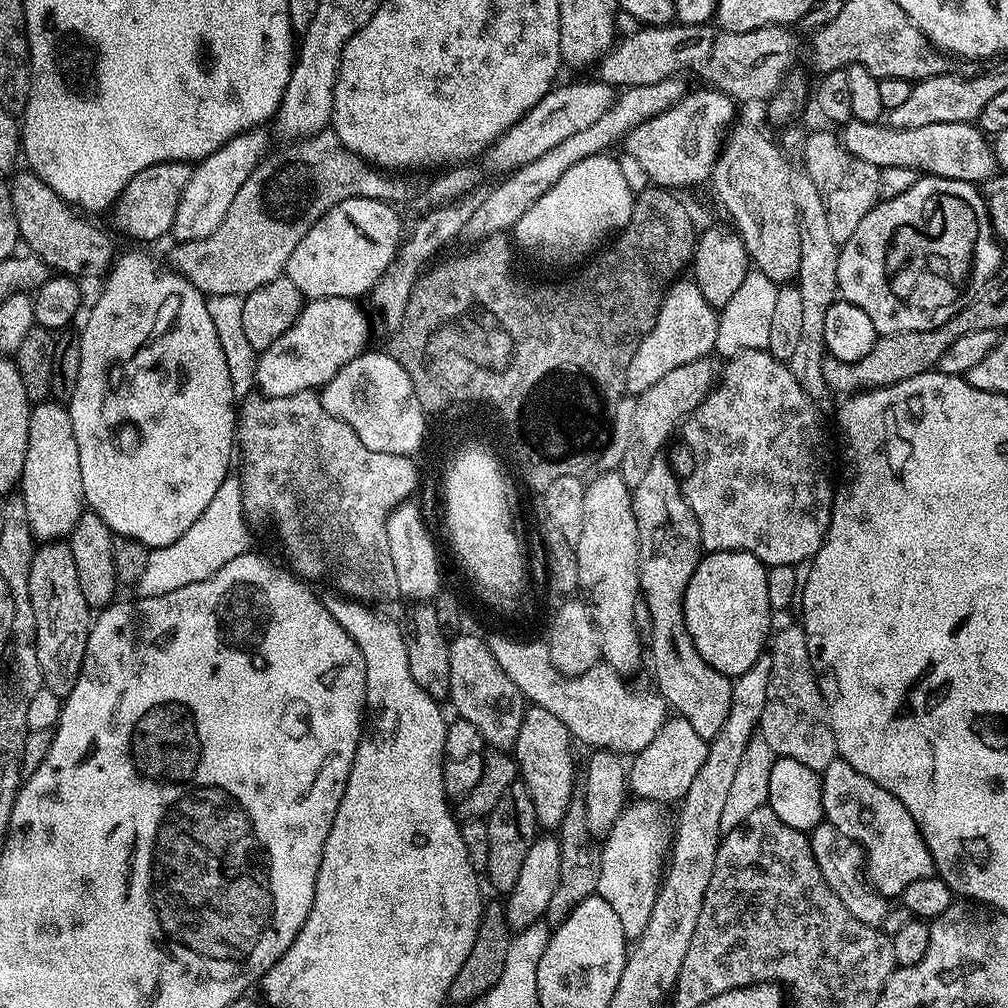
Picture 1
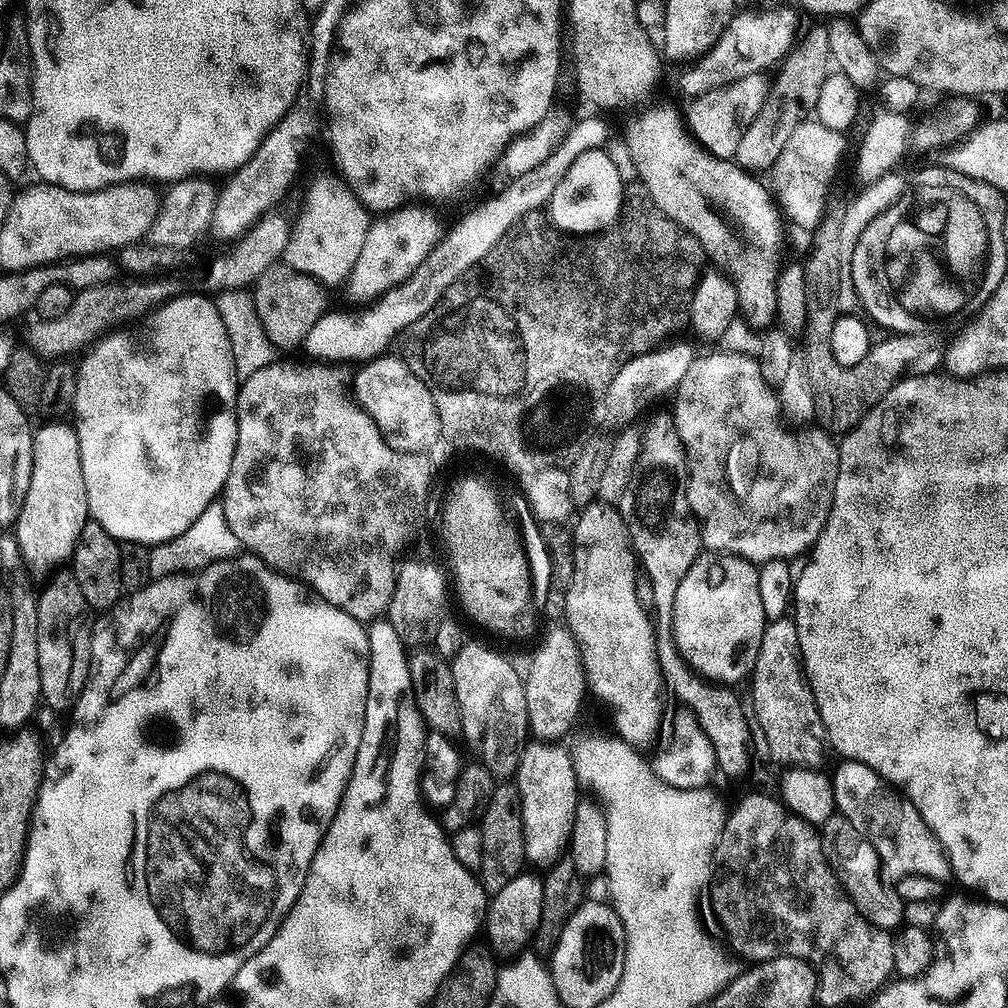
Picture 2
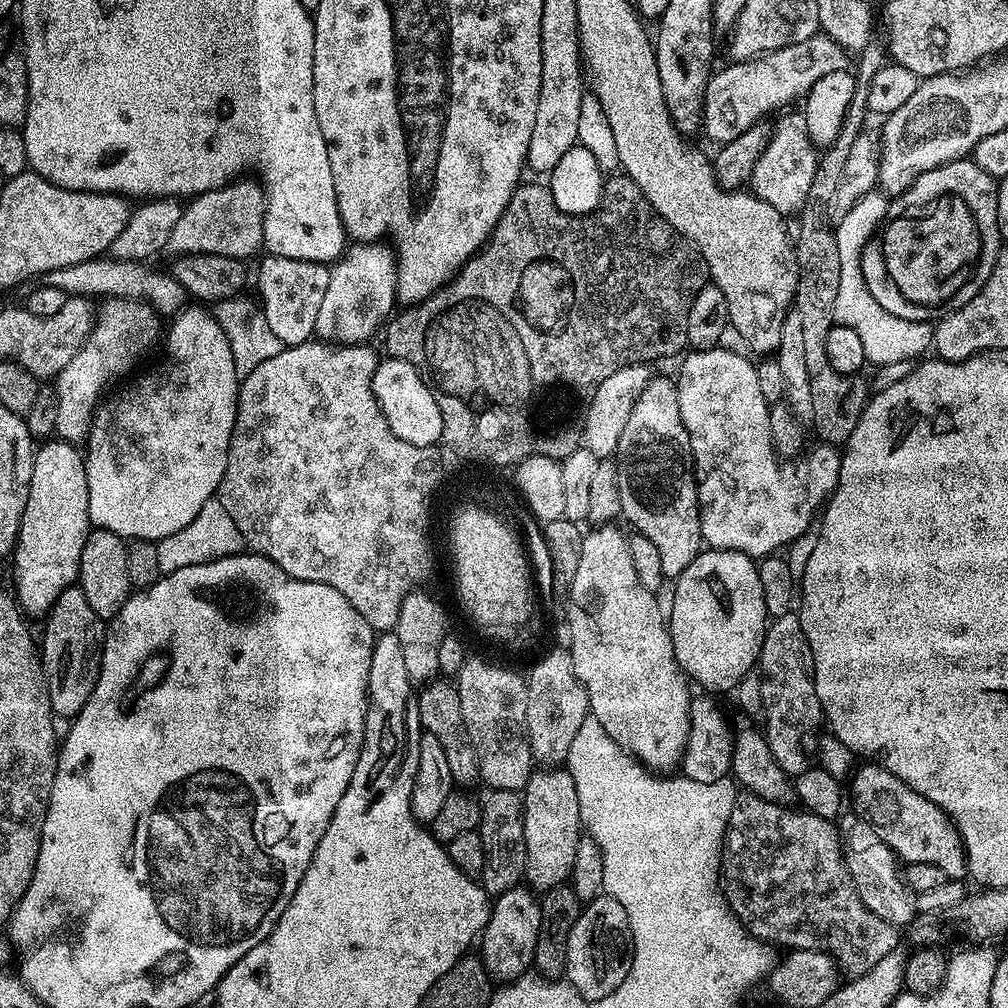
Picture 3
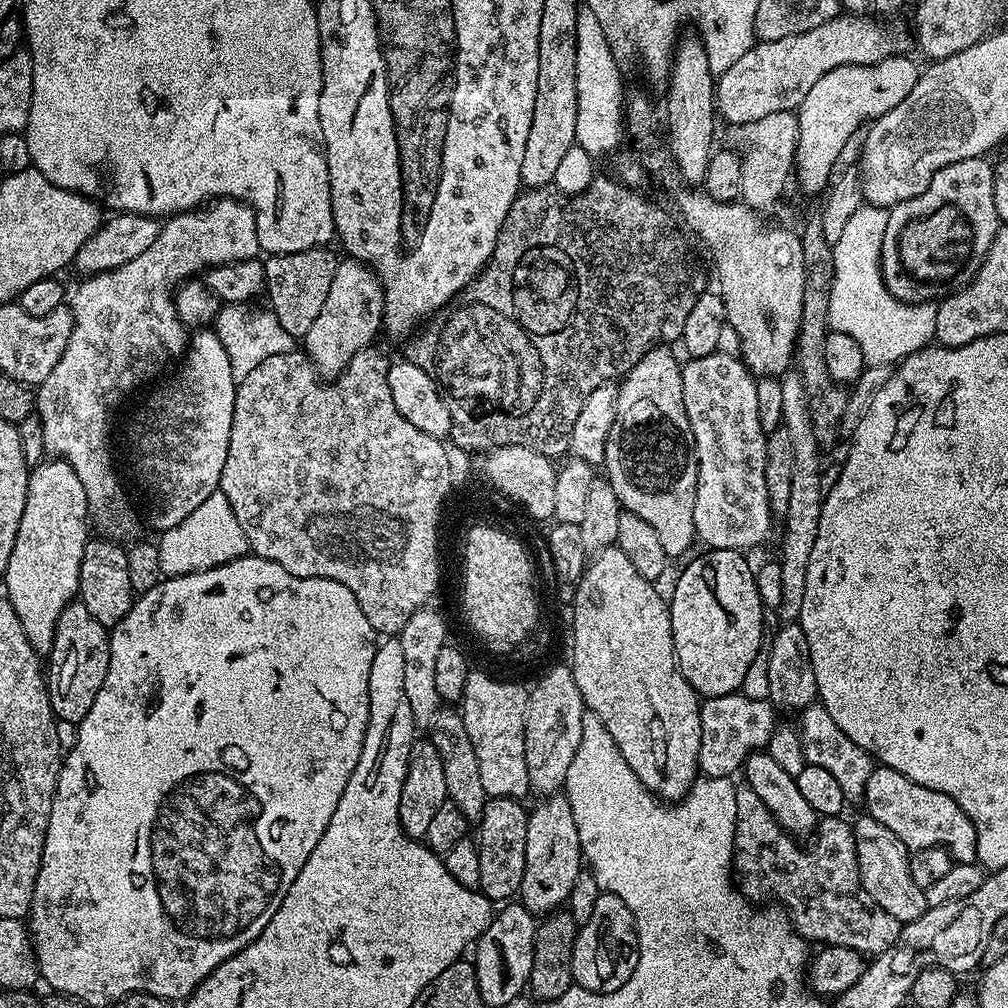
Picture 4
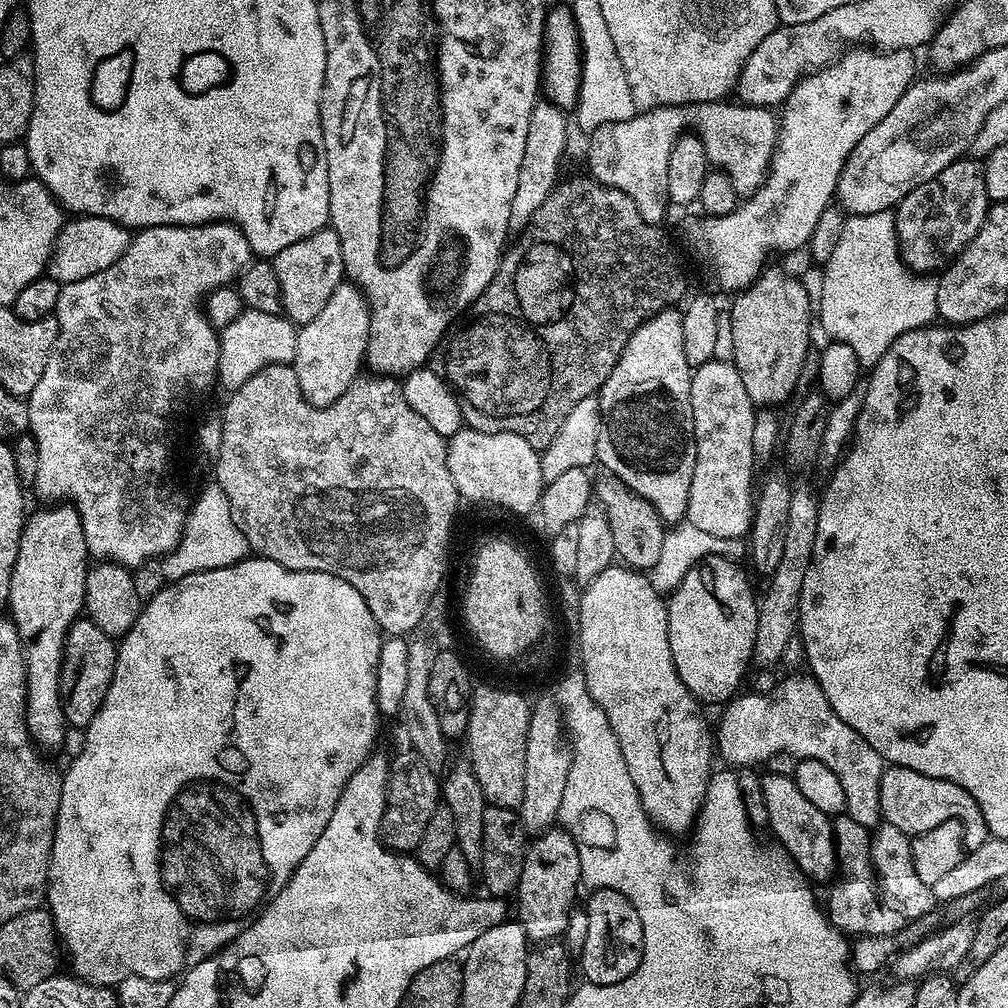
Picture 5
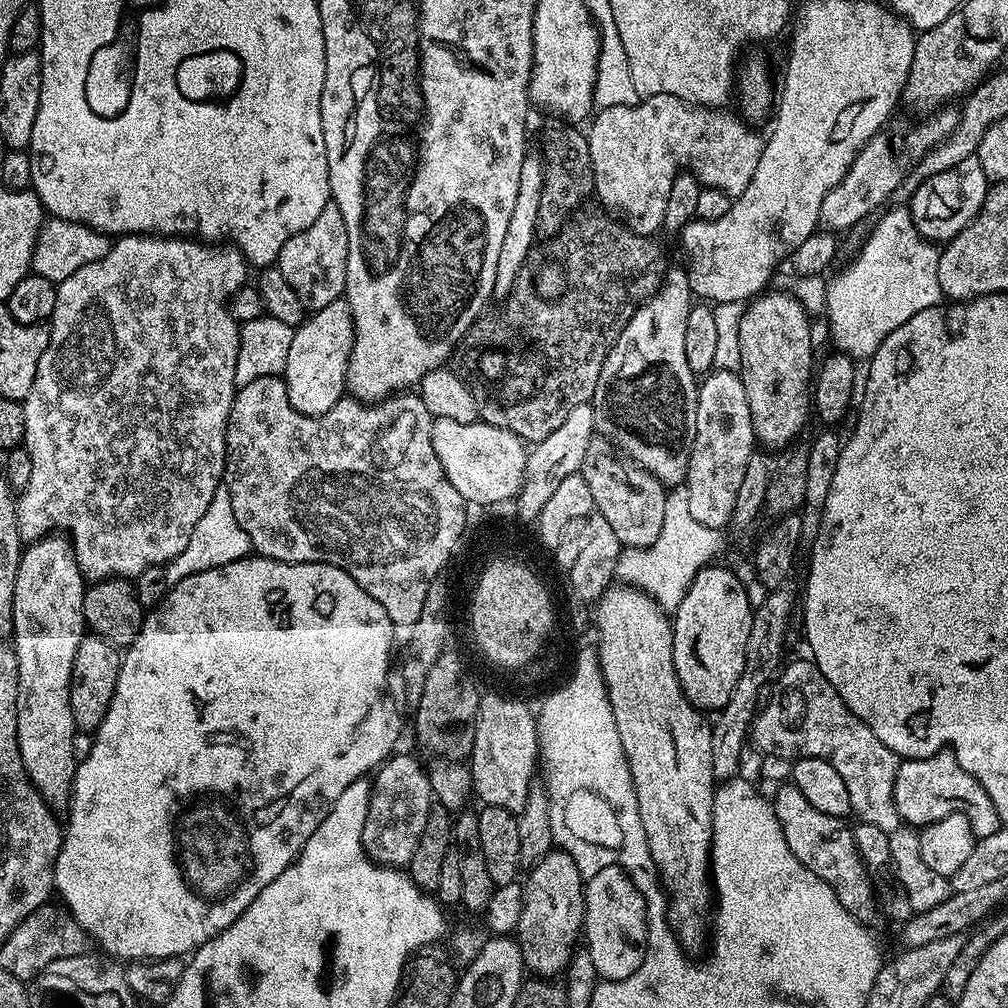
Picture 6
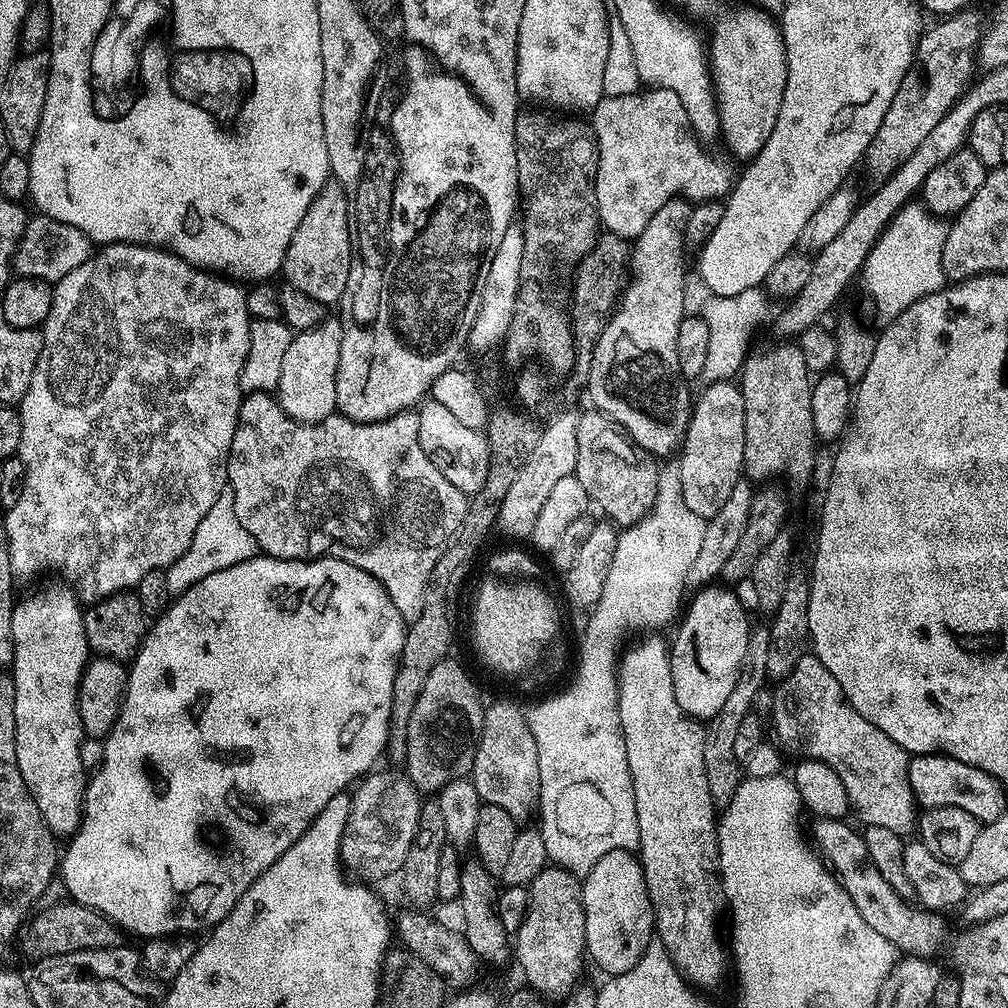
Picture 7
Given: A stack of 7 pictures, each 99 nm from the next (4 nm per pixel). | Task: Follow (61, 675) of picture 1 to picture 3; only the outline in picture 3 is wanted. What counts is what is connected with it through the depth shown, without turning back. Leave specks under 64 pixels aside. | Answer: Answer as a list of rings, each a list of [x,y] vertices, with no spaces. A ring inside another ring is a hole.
[[[73,586],[58,594],[57,601],[43,617],[42,623],[42,667],[44,681],[48,683],[50,706],[57,716],[75,718],[82,706],[86,706],[100,673],[102,621],[94,614],[94,610],[90,610],[86,594],[82,594],[79,586]]]

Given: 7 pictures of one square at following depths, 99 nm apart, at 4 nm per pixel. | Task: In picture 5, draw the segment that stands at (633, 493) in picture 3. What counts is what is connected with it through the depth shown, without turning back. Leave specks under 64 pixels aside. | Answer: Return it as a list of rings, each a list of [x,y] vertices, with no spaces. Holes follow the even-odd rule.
[[[669,306],[657,316],[644,321],[641,328],[634,330],[617,358],[613,372],[598,393],[603,427],[607,435],[609,432],[616,439],[616,444],[632,471],[621,471],[621,482],[634,494],[650,502],[650,506],[654,506],[660,519],[668,526],[681,523],[688,515],[690,482],[696,461],[694,410],[690,402],[693,371],[693,365],[686,362],[686,350],[682,350],[682,315],[675,307]]]

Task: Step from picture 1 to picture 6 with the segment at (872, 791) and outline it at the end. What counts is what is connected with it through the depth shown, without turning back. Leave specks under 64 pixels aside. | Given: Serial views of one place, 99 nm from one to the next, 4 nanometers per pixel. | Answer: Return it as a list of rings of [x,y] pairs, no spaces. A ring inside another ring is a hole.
[[[945,750],[921,760],[900,760],[894,778],[894,806],[898,806],[901,821],[908,826],[923,826],[946,818],[946,814],[962,814],[970,822],[977,838],[989,836],[1002,827],[1000,815],[990,802],[990,794]]]

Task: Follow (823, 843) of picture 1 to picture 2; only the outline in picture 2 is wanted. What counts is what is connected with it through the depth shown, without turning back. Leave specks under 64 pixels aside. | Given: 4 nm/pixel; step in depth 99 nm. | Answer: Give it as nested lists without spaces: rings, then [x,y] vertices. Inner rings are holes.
[[[839,814],[831,816],[823,824],[822,839],[836,877],[858,911],[874,926],[885,930],[899,929],[903,925],[905,902],[895,887],[889,886],[881,876],[880,855],[876,853],[871,842],[862,834],[858,834],[853,824]]]

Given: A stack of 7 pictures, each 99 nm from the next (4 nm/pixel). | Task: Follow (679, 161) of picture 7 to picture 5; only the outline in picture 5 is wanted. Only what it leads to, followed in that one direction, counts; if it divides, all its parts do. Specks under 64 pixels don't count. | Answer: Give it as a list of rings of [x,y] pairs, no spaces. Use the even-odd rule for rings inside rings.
[[[717,102],[692,106],[685,111],[680,106],[652,106],[647,110],[637,111],[626,122],[614,122],[591,133],[588,144],[588,168],[591,179],[605,188],[620,190],[638,206],[638,214],[647,224],[663,225],[664,215],[670,209],[668,191],[666,190],[666,169],[670,166],[670,152],[674,150],[676,139],[685,131],[688,116],[696,123],[695,131],[698,133],[702,146],[706,150],[706,158],[713,169],[724,172],[734,182],[737,197],[752,196],[768,176],[768,167],[772,164],[772,155],[776,153],[776,137],[778,135],[778,116],[775,111],[767,108],[753,108],[739,102]]]

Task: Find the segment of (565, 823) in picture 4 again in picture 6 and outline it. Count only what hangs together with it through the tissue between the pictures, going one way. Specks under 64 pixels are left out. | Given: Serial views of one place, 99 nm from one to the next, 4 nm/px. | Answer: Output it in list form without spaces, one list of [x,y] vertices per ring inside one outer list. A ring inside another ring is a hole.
[[[553,850],[545,854],[538,863],[527,869],[528,877],[523,877],[522,918],[518,918],[514,936],[518,941],[521,958],[525,969],[540,978],[556,978],[567,969],[568,960],[582,936],[584,926],[584,889],[585,877],[581,876],[578,866],[574,866],[574,858],[563,850]]]

